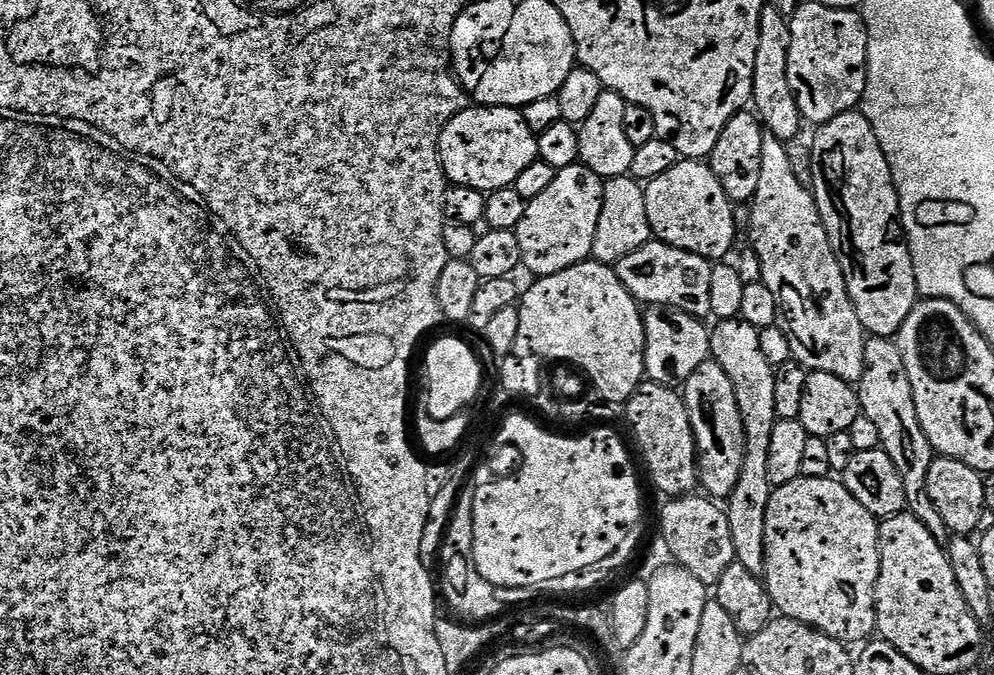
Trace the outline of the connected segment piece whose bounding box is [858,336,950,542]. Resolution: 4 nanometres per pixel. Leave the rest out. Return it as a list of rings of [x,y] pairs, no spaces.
[[[872,336],[864,342],[864,373],[858,381],[858,395],[863,415],[870,417],[874,426],[878,426],[880,442],[886,454],[898,466],[902,474],[902,486],[908,495],[907,507],[912,515],[924,523],[926,530],[934,538],[944,542],[950,533],[942,514],[934,506],[926,486],[926,474],[930,470],[933,457],[930,455],[928,439],[916,417],[914,398],[906,380],[906,366],[902,363],[902,354],[895,339],[883,336]]]

